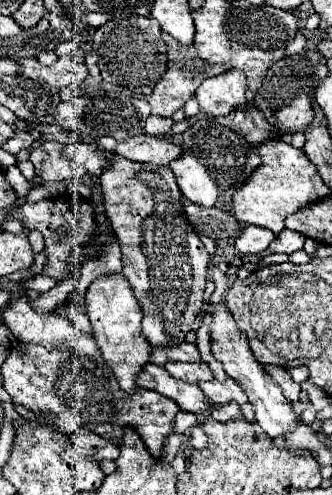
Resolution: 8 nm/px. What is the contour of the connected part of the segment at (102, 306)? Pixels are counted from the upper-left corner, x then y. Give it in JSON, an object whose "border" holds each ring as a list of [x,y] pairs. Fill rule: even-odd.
{"border":[[[123,274],[99,278],[97,282],[93,282],[89,286],[85,300],[87,300],[87,316],[93,326],[93,336],[103,352],[107,366],[117,376],[123,392],[135,394],[137,392],[137,376],[141,374],[143,366],[149,364],[151,346],[141,332],[143,312],[139,308],[139,302],[133,296],[131,284],[127,282],[127,278]]]}

